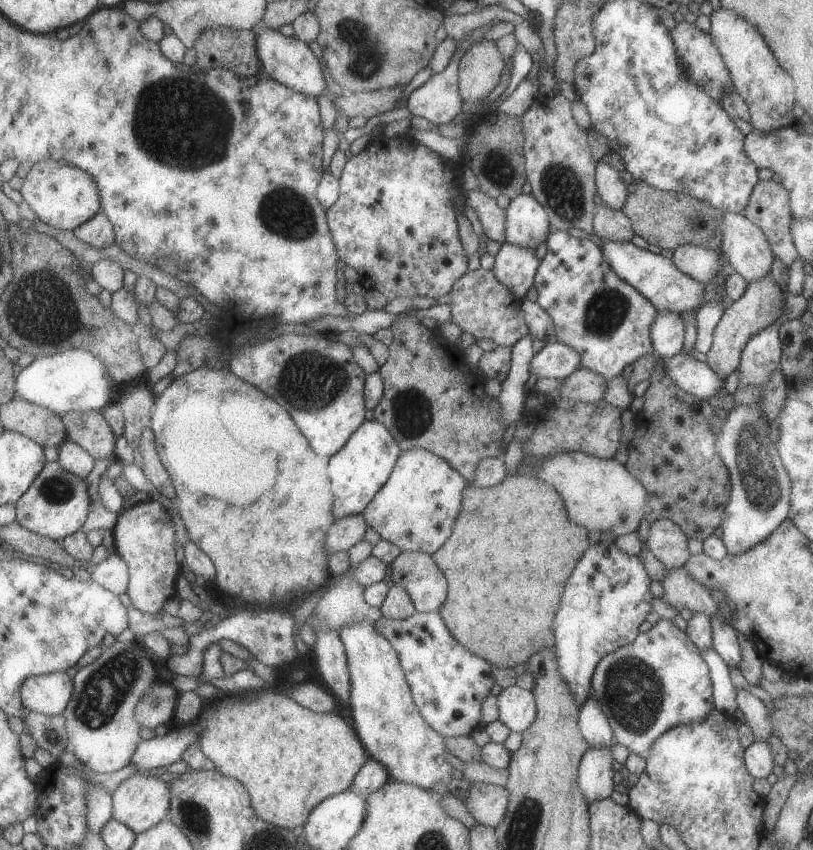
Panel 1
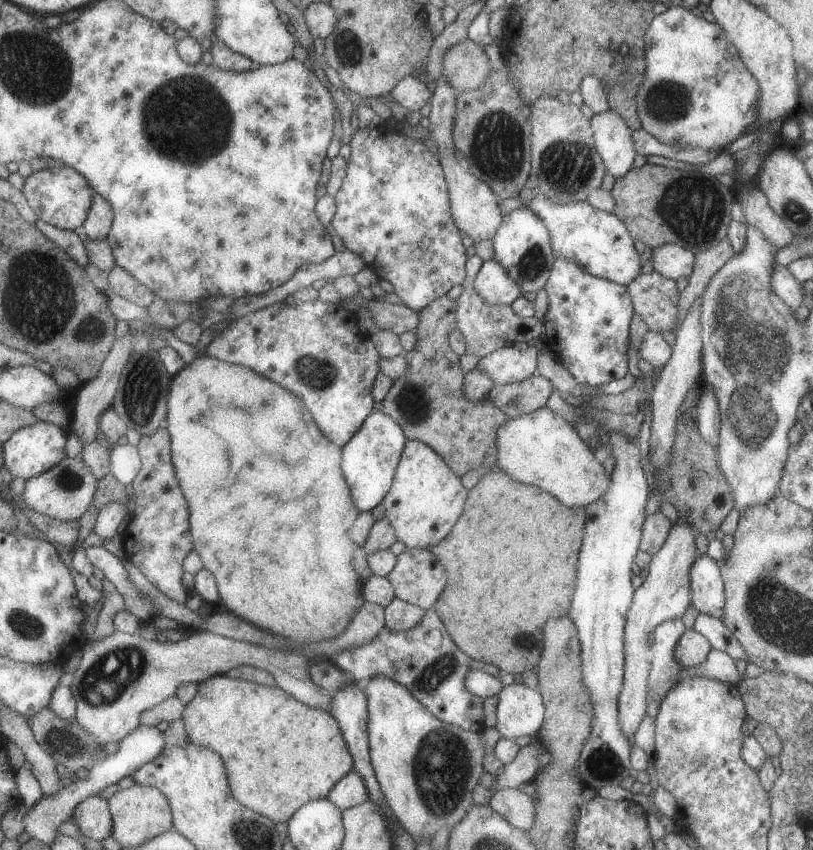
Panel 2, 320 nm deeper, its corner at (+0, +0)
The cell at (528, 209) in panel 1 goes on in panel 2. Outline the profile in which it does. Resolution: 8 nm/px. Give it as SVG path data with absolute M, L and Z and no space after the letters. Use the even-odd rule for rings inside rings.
M515 209L501 217L492 238L492 259L505 270L509 278L520 288L520 294L537 292L544 288L555 254L550 245L547 227L529 209Z

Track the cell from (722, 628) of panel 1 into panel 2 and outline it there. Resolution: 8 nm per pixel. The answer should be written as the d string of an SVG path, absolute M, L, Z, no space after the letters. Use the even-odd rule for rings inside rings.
M706 554L696 556L689 566L690 604L699 612L720 619L724 584L720 566Z

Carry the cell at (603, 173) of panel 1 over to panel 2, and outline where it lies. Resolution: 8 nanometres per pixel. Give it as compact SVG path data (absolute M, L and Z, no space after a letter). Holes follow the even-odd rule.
M607 109L592 113L590 125L606 174L611 174L614 179L622 177L631 168L636 155L627 123L618 112Z

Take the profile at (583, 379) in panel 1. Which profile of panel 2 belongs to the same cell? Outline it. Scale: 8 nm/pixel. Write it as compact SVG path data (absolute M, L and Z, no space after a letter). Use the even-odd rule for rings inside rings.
M537 374L524 378L521 382L494 384L487 398L512 419L545 407L552 388L550 380Z

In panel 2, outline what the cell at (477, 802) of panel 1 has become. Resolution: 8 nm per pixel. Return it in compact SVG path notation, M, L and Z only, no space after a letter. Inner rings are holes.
M518 787L497 789L488 805L512 827L528 831L533 824L534 800Z

